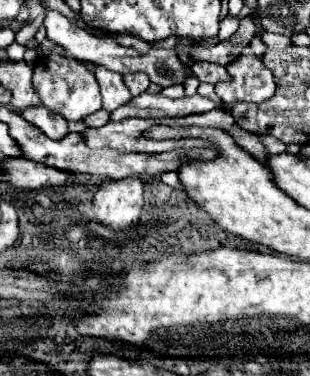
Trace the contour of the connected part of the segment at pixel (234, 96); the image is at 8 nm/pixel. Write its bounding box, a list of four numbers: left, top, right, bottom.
[216,45,276,109]

